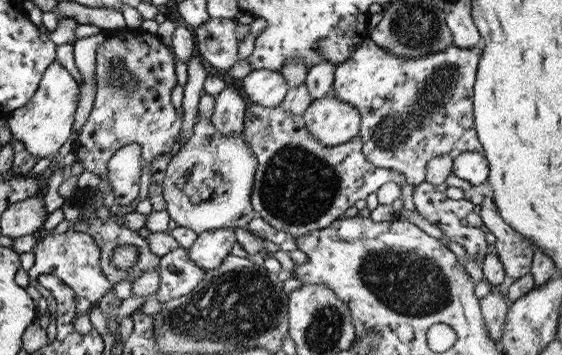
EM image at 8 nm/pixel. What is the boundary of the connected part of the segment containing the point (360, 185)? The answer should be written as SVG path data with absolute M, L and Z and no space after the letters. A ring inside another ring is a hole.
M247 104L243 135L248 149L256 157L256 173L251 195L251 204L258 217L262 217L272 227L290 233L294 238L317 229L328 227L343 215L356 201L367 199L380 186L394 181L399 186L406 181L405 175L394 169L375 167L362 153L362 140L356 136L342 145L324 147L308 131L302 114L286 111L282 106L264 107L260 104Z

